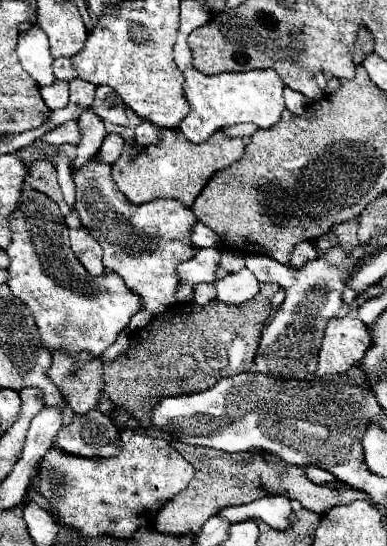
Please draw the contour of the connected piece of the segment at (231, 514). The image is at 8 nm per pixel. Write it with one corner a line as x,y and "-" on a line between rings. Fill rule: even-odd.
273,494
273,496
263,496
255,502
249,502
245,506
229,506
217,512
227,522
243,522
243,520
265,520
271,528
287,528
289,518
291,518
291,500
285,494

